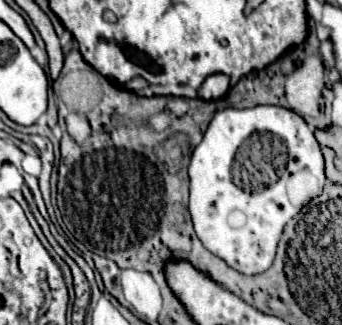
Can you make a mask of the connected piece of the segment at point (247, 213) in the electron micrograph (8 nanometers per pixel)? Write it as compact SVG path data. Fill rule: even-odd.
M254 106L254 108L224 108L214 114L202 142L194 148L188 166L189 203L188 210L194 222L196 236L200 242L230 268L240 274L262 274L274 262L276 246L284 226L314 198L322 194L326 184L324 160L320 144L314 132L308 128L302 116L282 106ZM252 132L276 134L288 154L286 172L278 180L278 190L272 190L274 200L260 200L260 192L244 192L244 200L236 198L236 186L232 184L232 160L238 146Z

